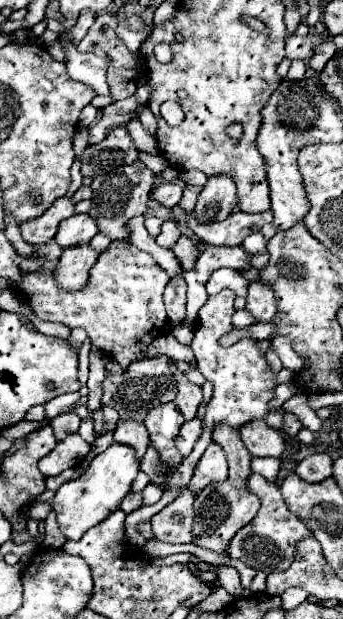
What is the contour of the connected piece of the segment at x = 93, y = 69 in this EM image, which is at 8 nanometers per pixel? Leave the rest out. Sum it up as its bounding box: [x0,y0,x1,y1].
[61,42,111,96]

